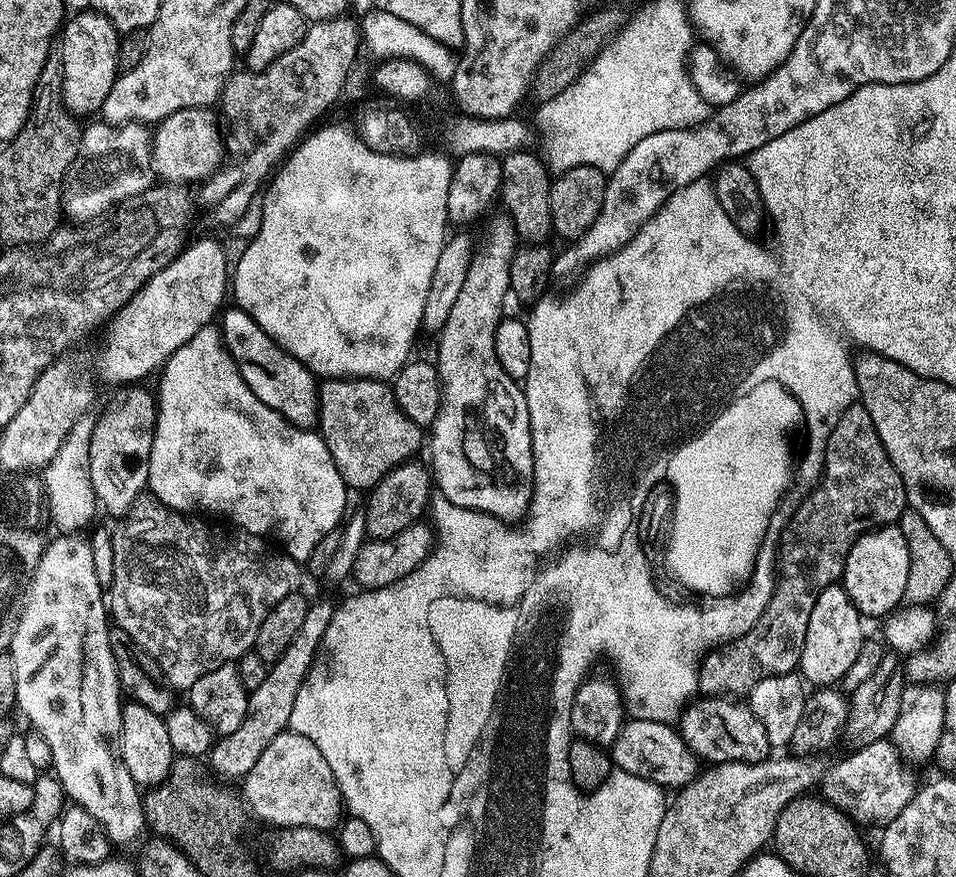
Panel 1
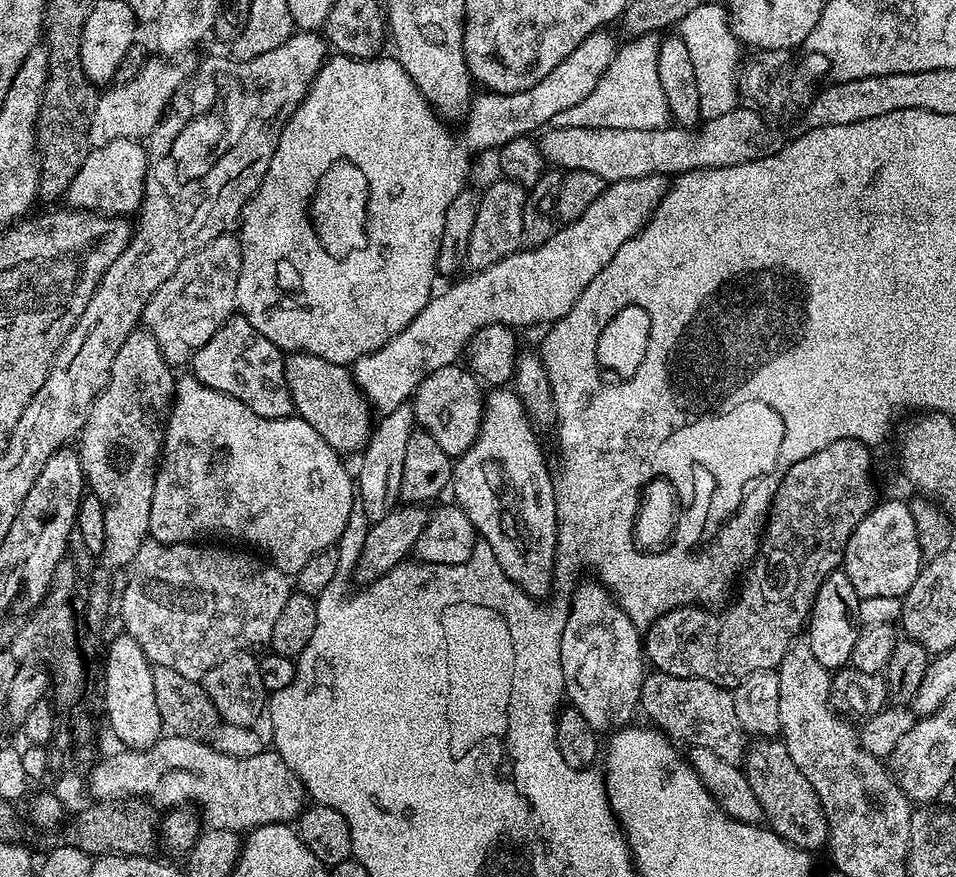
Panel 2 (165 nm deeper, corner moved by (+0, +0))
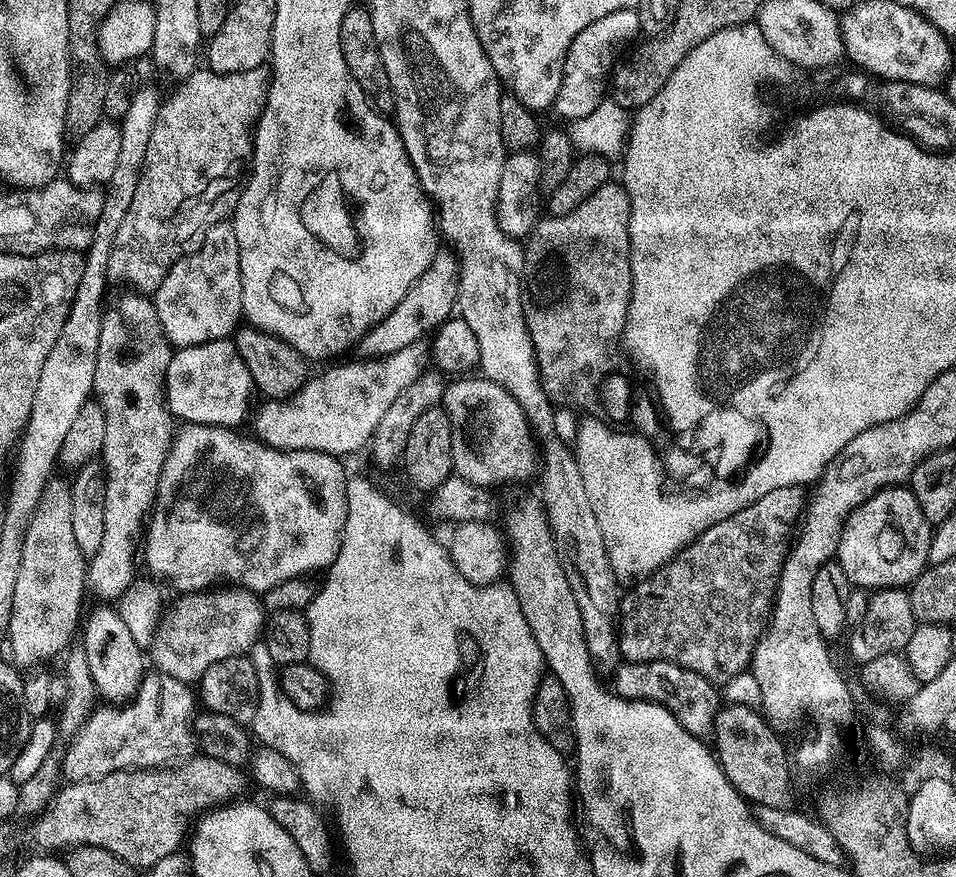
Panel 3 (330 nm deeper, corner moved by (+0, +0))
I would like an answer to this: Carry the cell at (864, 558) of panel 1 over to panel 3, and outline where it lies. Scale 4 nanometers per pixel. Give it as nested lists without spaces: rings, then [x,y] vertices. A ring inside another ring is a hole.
[[[911,487],[883,488],[846,518],[835,559],[842,566],[849,585],[865,590],[907,589],[930,563],[928,551],[933,531]]]

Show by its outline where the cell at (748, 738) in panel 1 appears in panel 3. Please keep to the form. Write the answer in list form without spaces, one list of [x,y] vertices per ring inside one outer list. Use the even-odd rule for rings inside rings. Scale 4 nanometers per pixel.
[[[655,660],[654,662],[620,662],[615,665],[615,695],[627,700],[648,700],[651,704],[662,706],[690,730],[690,734],[701,738],[713,735],[716,726],[716,715],[722,707],[722,696],[717,685],[711,684],[702,674],[686,670],[674,662]]]

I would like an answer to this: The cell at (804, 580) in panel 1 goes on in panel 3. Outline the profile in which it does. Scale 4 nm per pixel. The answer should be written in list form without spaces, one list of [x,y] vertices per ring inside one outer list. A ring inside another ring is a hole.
[[[787,484],[781,488],[770,490],[758,498],[750,506],[738,510],[738,514],[730,514],[722,522],[710,526],[704,531],[698,539],[687,544],[678,555],[672,557],[668,563],[651,572],[633,583],[632,588],[623,593],[620,602],[620,615],[618,617],[618,635],[620,638],[620,654],[627,662],[654,662],[655,660],[665,660],[674,662],[686,670],[694,670],[694,674],[702,674],[711,684],[722,686],[734,674],[742,674],[749,671],[752,663],[752,655],[756,653],[756,643],[759,642],[761,634],[768,627],[769,619],[772,615],[772,606],[776,602],[776,590],[780,586],[780,575],[784,569],[784,559],[788,557],[788,550],[794,540],[794,529],[801,523],[802,517],[806,511],[806,492],[799,484]]]

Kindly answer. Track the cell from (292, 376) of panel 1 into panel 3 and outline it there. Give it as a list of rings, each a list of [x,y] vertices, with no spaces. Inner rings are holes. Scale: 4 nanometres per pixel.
[[[235,339],[208,340],[198,346],[177,348],[173,351],[170,366],[166,370],[164,394],[168,397],[168,409],[177,421],[193,424],[219,424],[222,428],[235,429],[247,416],[249,419],[248,403],[251,402],[252,396],[254,397],[254,385],[250,370],[246,368],[246,362],[238,354]]]

